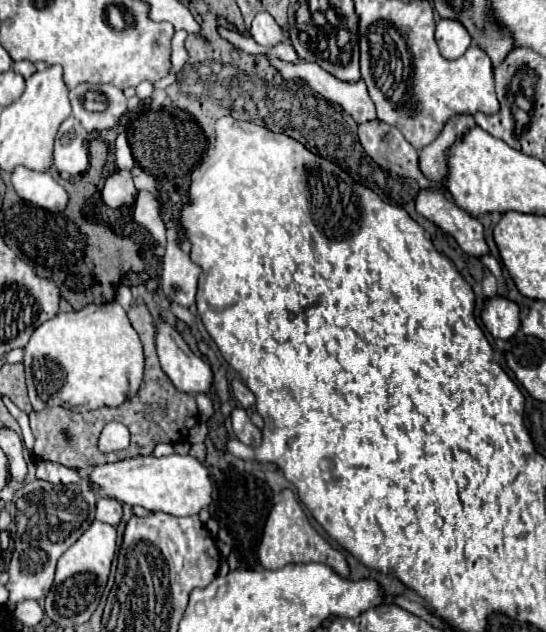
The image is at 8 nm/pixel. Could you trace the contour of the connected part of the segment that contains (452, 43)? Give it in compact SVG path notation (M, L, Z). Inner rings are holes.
M445 18L437 22L435 40L441 56L445 56L447 60L455 60L463 56L471 44L471 36L467 34L465 26L457 20L445 20Z

